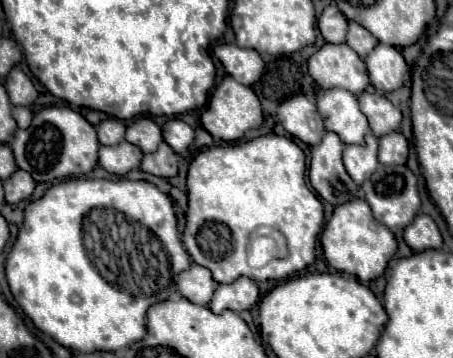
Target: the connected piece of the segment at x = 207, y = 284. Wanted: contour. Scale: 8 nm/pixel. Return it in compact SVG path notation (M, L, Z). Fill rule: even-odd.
M191 264L189 270L181 272L179 274L179 280L177 280L177 288L179 292L191 300L193 304L209 304L211 302L211 296L215 292L215 280L211 276L211 272L207 272L207 268L199 266L199 264Z

